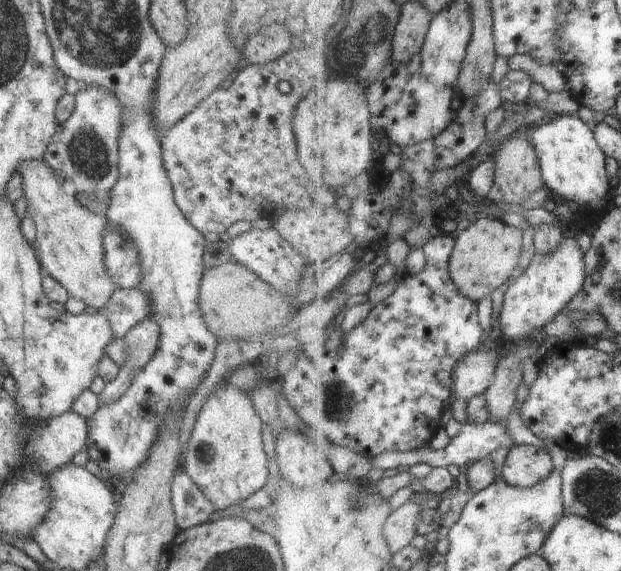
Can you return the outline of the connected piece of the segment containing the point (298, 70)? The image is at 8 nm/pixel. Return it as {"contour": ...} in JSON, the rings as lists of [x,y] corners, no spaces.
{"contour":[[[301,38],[293,49],[274,61],[260,65],[243,64],[234,74],[234,81],[228,89],[212,91],[200,106],[184,115],[162,138],[162,165],[172,183],[176,205],[202,235],[222,234],[237,221],[252,222],[252,219],[257,219],[254,217],[254,199],[258,199],[258,207],[262,207],[264,213],[276,213],[278,209],[326,209],[334,203],[342,203],[334,199],[334,193],[326,183],[319,186],[308,179],[299,162],[292,125],[296,104],[310,90],[320,86],[326,88],[335,75],[329,65],[327,50],[327,42],[320,47],[314,41]]]}

